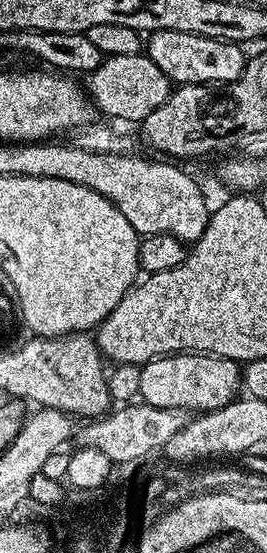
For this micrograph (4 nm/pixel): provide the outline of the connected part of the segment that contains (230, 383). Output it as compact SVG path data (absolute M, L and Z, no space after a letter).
M165 354L140 367L143 405L154 408L170 408L191 412L211 412L230 404L242 390L241 363L229 358L217 358L215 354Z

